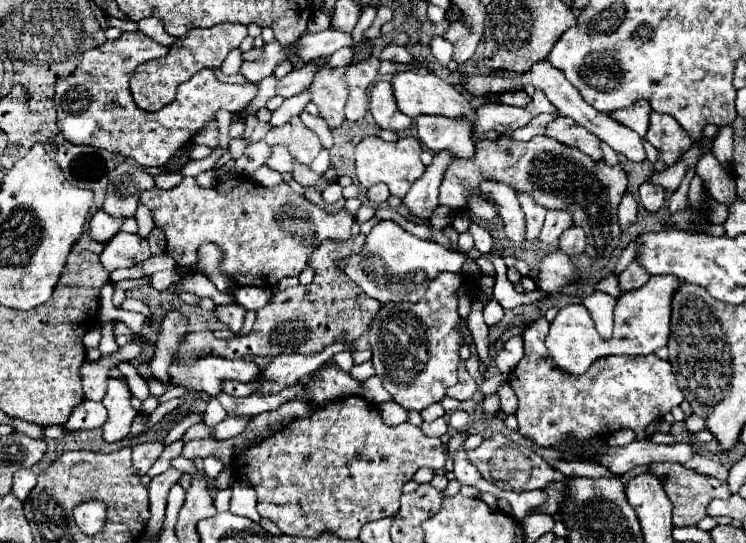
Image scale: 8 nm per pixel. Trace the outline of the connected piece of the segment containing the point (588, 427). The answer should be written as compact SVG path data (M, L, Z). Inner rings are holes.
M544 317L526 327L522 333L526 353L514 373L510 373L510 387L520 401L516 413L520 423L518 431L540 447L552 447L566 437L588 441L598 433L614 433L624 427L630 427L636 433L636 439L644 439L644 429L650 421L664 417L684 399L670 363L658 359L654 353L646 357L602 357L592 363L586 375L562 375L562 371L554 371L554 363L550 363L550 357L546 355L546 335L548 321Z

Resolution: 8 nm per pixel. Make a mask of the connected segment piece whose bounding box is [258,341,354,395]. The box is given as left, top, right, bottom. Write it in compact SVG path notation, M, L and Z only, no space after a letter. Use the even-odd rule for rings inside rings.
M334 341L332 345L324 347L322 351L310 353L310 355L302 355L302 353L276 355L274 361L264 371L266 379L262 381L262 389L258 393L260 395L278 393L284 387L296 385L302 375L316 371L318 367L322 367L322 363L330 361L332 355L336 355L340 351L354 351L354 345L348 341Z

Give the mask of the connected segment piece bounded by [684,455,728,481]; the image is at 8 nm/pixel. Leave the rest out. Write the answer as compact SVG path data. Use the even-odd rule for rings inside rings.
M694 455L690 461L684 463L684 467L686 467L686 469L692 469L692 471L696 471L696 473L704 473L704 475L722 479L722 481L728 479L728 471L726 471L724 465L720 465L718 461L706 459L706 457L702 457L702 455Z

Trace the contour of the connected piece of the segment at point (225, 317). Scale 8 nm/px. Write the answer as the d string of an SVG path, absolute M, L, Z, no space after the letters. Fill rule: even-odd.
M230 303L230 305L218 305L218 319L222 323L226 323L230 327L232 333L238 333L242 329L242 321L244 321L244 313L246 309L238 303Z

